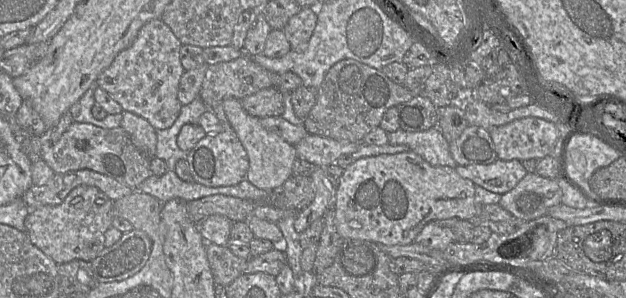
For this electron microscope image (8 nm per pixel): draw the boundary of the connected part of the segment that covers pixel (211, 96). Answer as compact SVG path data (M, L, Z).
M242 54L233 61L221 62L207 67L199 98L202 99L208 110L217 104L222 104L223 100L227 98L241 100L264 88L273 87L280 91L292 92L303 85L302 79L295 73L272 72L253 61L251 56L254 55Z

